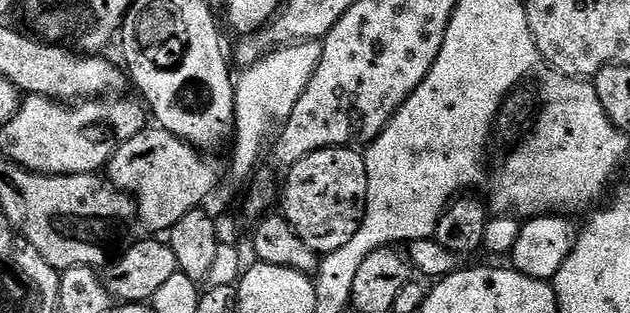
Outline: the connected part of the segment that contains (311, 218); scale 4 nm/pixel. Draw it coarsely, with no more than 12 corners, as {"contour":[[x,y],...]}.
{"contour":[[321,149],[285,170],[281,216],[325,255],[364,219],[365,156]]}

